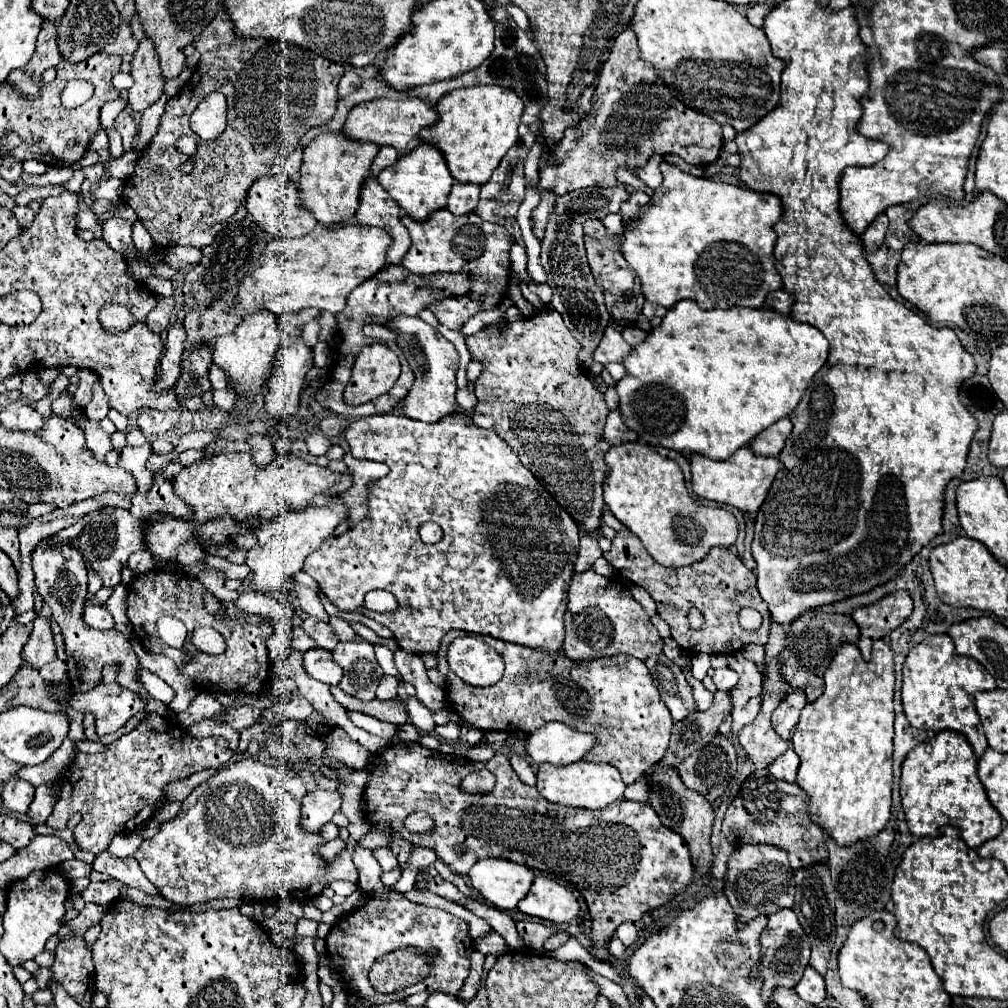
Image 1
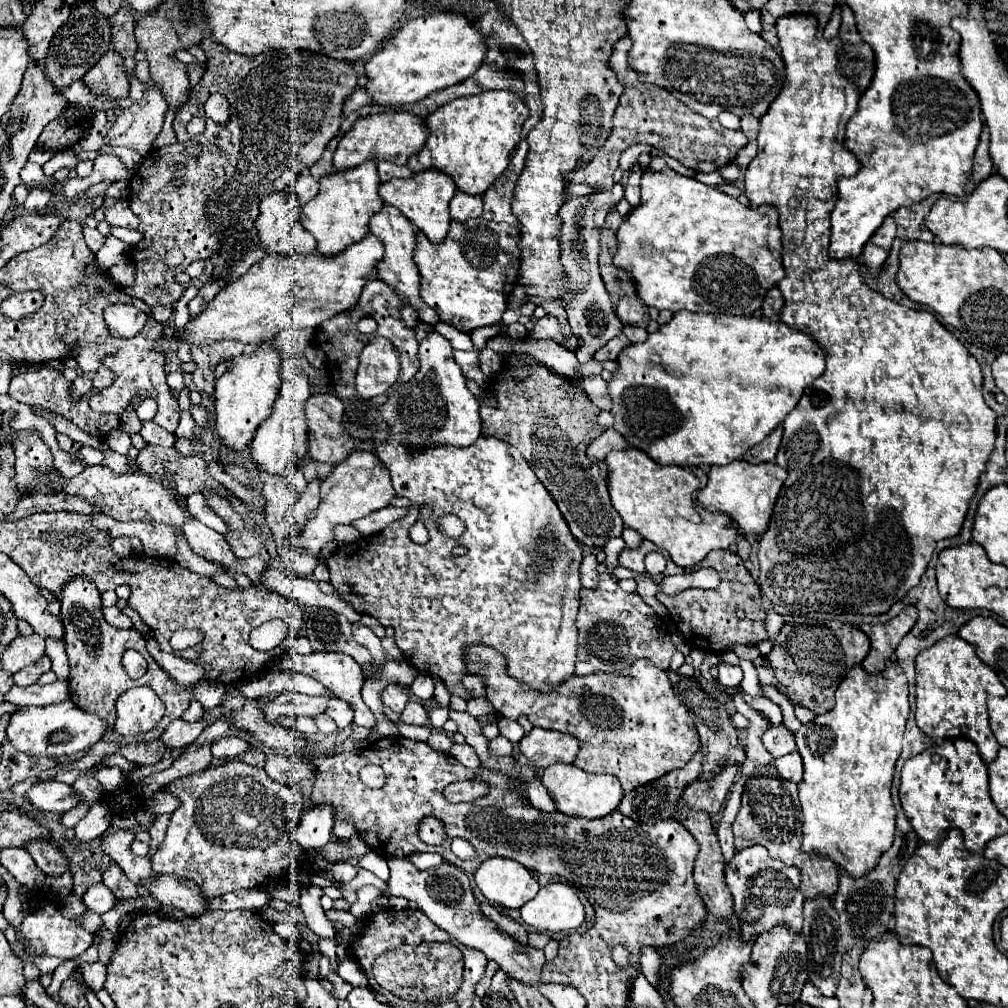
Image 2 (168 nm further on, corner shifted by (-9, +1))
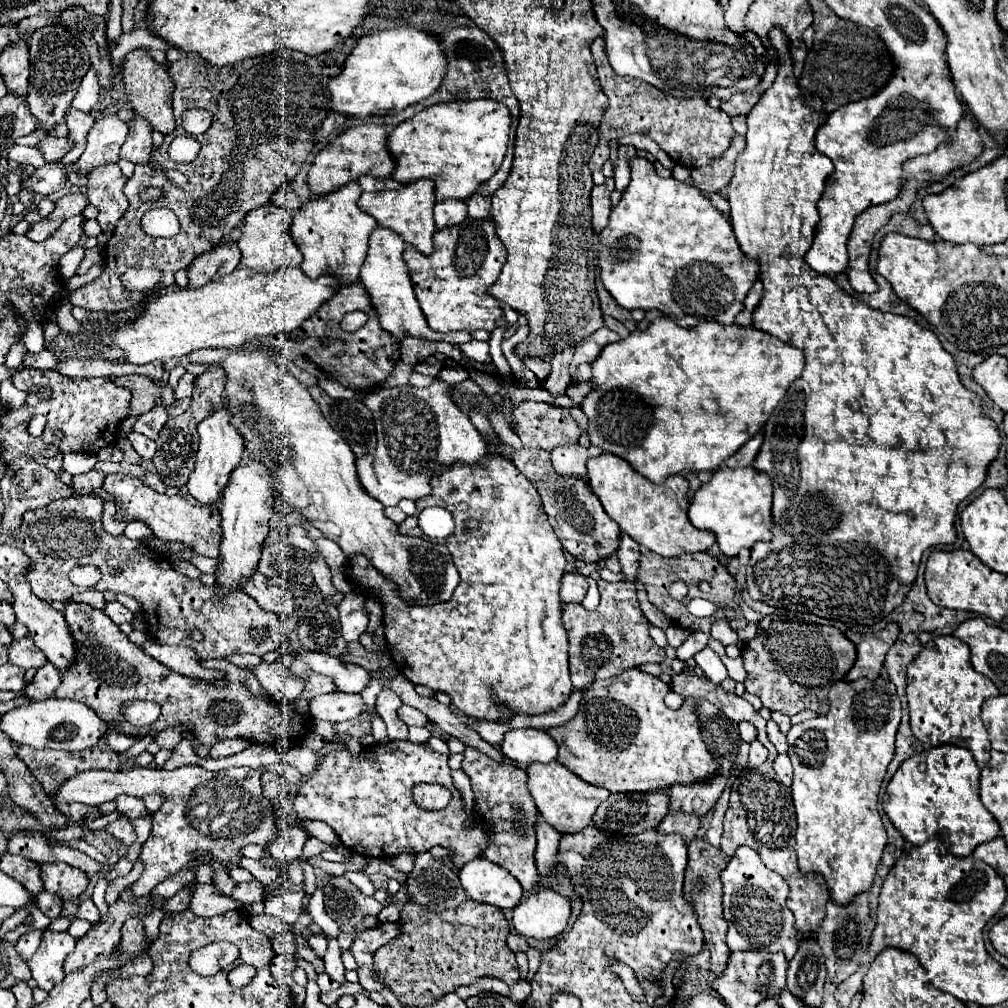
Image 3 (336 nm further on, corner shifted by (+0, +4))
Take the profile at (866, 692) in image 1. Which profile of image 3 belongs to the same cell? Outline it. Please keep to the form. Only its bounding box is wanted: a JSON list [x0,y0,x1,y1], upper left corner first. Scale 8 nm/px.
[787,678,901,904]

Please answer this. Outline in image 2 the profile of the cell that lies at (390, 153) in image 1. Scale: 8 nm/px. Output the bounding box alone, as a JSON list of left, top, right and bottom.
[378,159,412,183]

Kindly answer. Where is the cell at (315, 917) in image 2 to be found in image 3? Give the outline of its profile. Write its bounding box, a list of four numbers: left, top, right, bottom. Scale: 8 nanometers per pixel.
[307,934,327,958]

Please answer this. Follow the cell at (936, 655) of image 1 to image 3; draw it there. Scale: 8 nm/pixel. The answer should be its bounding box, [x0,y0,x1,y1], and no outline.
[907,636,999,766]

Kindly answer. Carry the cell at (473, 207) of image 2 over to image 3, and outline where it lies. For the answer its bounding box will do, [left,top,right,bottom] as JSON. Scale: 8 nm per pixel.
[435,200,467,230]

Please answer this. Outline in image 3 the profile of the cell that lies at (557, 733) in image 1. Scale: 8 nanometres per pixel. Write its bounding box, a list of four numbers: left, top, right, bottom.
[501,728,557,768]

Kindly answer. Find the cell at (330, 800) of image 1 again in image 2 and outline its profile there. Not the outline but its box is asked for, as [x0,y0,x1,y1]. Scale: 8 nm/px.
[292,803,336,849]

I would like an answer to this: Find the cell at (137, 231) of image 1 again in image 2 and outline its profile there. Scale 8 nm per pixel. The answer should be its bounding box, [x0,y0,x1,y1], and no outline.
[110,227,142,245]

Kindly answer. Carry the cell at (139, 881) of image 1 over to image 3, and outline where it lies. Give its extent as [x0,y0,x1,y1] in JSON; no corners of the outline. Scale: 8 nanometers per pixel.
[189,884,245,918]

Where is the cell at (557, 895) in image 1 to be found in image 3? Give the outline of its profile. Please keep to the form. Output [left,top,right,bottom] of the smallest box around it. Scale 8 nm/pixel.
[513,888,571,940]

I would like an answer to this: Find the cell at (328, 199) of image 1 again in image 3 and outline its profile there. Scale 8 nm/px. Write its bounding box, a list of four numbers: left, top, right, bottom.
[293,182,377,286]

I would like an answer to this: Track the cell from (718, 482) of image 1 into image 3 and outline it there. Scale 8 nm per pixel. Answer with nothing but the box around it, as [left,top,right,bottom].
[689,468,773,558]

